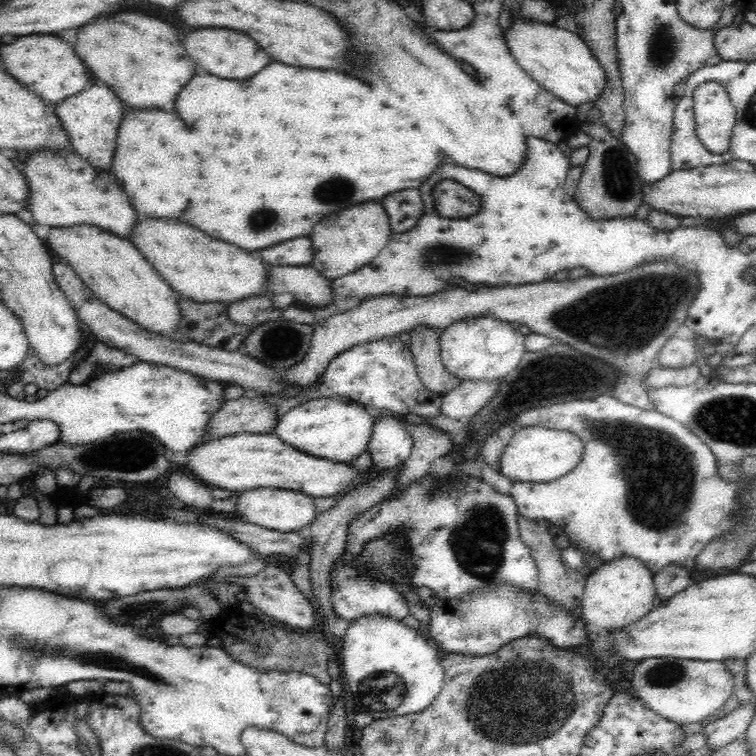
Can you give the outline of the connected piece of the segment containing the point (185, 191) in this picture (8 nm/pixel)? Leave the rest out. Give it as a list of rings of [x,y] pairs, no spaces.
[[[155,108],[128,110],[122,120],[110,172],[128,194],[136,218],[178,218],[196,190],[192,170],[200,168],[198,156],[190,152],[188,126],[178,114]]]

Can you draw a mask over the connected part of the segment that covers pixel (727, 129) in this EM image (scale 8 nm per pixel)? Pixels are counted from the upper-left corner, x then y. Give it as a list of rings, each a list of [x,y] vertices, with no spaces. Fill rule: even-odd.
[[[716,81],[700,84],[693,93],[696,137],[712,153],[728,150],[736,115],[726,87]]]

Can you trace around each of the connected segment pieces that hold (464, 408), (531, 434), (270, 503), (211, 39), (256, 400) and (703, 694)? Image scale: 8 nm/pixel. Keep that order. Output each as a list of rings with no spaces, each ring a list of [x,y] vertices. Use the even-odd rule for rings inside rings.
[[[462,380],[454,390],[442,396],[439,414],[467,421],[497,394],[501,380]]]
[[[524,426],[514,433],[498,458],[500,474],[513,482],[543,483],[558,480],[568,474],[580,462],[584,445],[578,435],[568,430],[556,430],[544,426]]]
[[[266,487],[243,490],[236,504],[234,516],[252,524],[257,524],[270,530],[279,530],[280,532],[300,530],[304,526],[310,525],[317,514],[316,507],[314,507],[314,497],[296,490],[280,488]]]
[[[204,28],[186,34],[184,46],[188,56],[198,62],[200,68],[208,70],[208,75],[228,80],[245,80],[260,73],[270,62],[270,55],[246,33],[229,28]]]
[[[247,392],[243,396],[226,401],[212,416],[207,424],[207,431],[200,442],[248,432],[266,434],[272,432],[278,422],[276,407],[267,401],[266,395]]]
[[[644,658],[638,661],[632,676],[636,696],[653,712],[680,724],[703,721],[715,714],[732,696],[732,674],[722,661],[680,660],[680,658]]]

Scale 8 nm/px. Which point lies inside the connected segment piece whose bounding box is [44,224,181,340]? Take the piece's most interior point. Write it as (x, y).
(119, 275)

